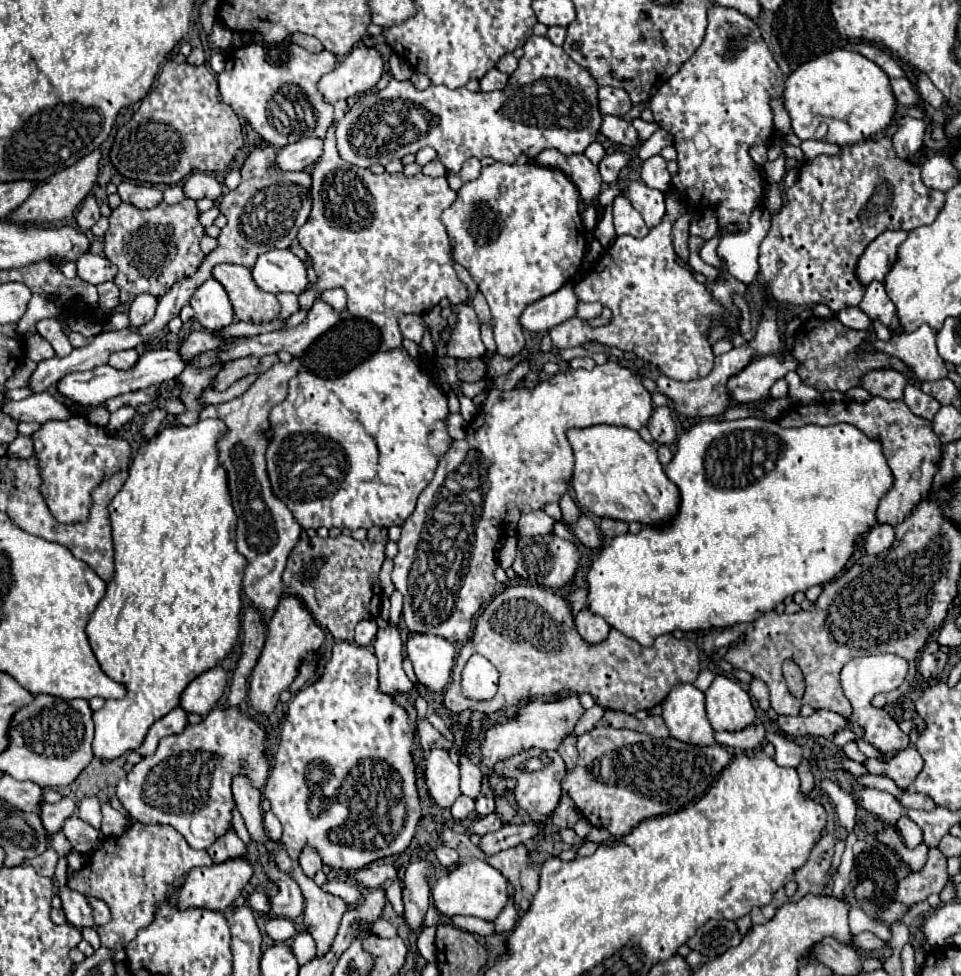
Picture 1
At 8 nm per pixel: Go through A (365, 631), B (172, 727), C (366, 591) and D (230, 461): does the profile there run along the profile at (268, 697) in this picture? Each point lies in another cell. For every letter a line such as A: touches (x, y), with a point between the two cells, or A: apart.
A: apart
B: apart
C: touches (309, 609)
D: touches (275, 607)

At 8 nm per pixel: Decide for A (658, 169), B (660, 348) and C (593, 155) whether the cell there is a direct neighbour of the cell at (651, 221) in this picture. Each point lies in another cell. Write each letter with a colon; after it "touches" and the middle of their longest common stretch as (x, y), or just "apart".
A: touches (651, 186)
B: touches (664, 213)
C: apart

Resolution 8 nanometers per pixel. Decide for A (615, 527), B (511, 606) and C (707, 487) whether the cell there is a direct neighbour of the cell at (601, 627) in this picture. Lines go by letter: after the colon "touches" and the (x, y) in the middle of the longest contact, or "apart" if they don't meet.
A: apart
B: touches (584, 638)
C: touches (599, 614)

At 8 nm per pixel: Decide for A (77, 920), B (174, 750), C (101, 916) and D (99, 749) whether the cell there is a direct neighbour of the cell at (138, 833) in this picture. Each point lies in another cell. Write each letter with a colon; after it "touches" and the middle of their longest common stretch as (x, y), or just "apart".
A: touches (72, 889)
B: touches (171, 827)
C: touches (108, 908)
D: apart

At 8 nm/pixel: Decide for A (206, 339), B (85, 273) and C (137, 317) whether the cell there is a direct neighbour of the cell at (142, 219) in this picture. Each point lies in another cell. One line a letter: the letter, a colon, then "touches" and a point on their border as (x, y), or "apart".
A: apart
B: touches (112, 264)
C: touches (141, 294)

